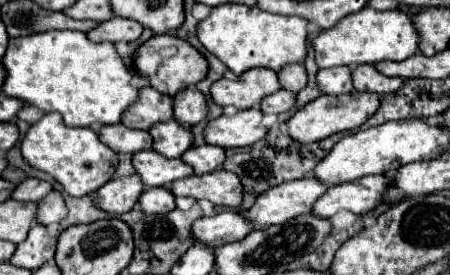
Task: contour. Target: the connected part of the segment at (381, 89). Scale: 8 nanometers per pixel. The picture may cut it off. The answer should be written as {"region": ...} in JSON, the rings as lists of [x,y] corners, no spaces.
{"region":[[[358,65],[356,69],[352,67],[352,83],[354,83],[354,91],[368,91],[368,93],[376,93],[376,95],[386,95],[386,93],[400,89],[404,81],[396,79],[396,77],[378,75],[374,65]]]}

